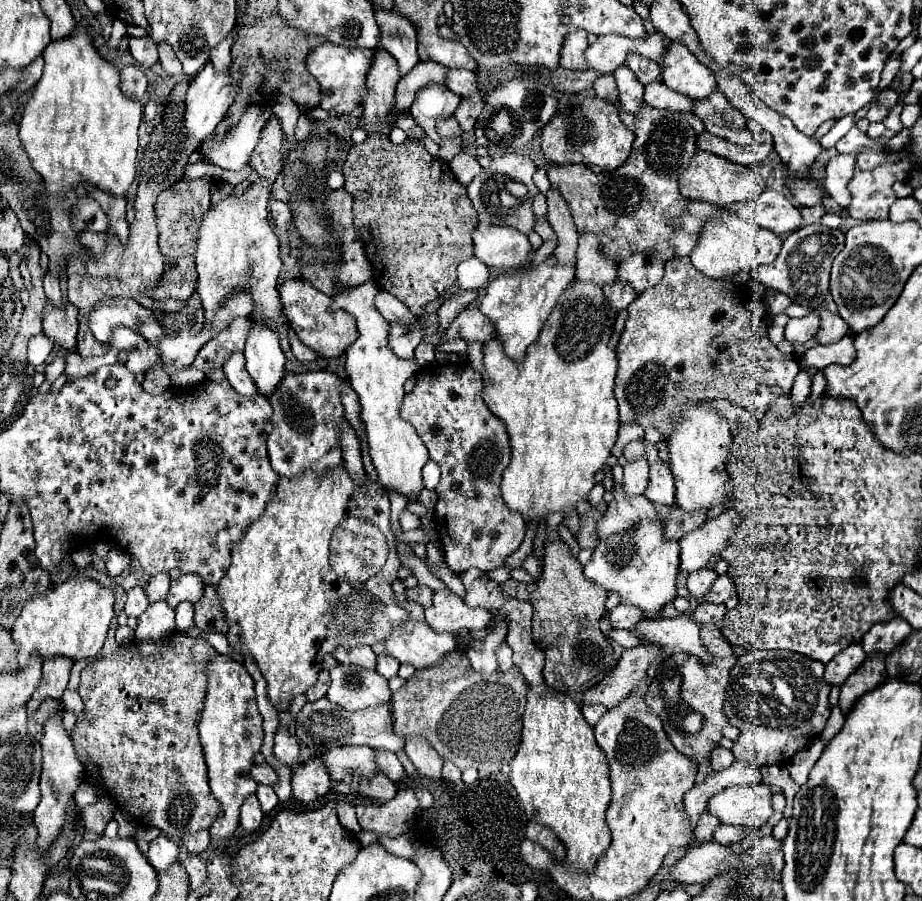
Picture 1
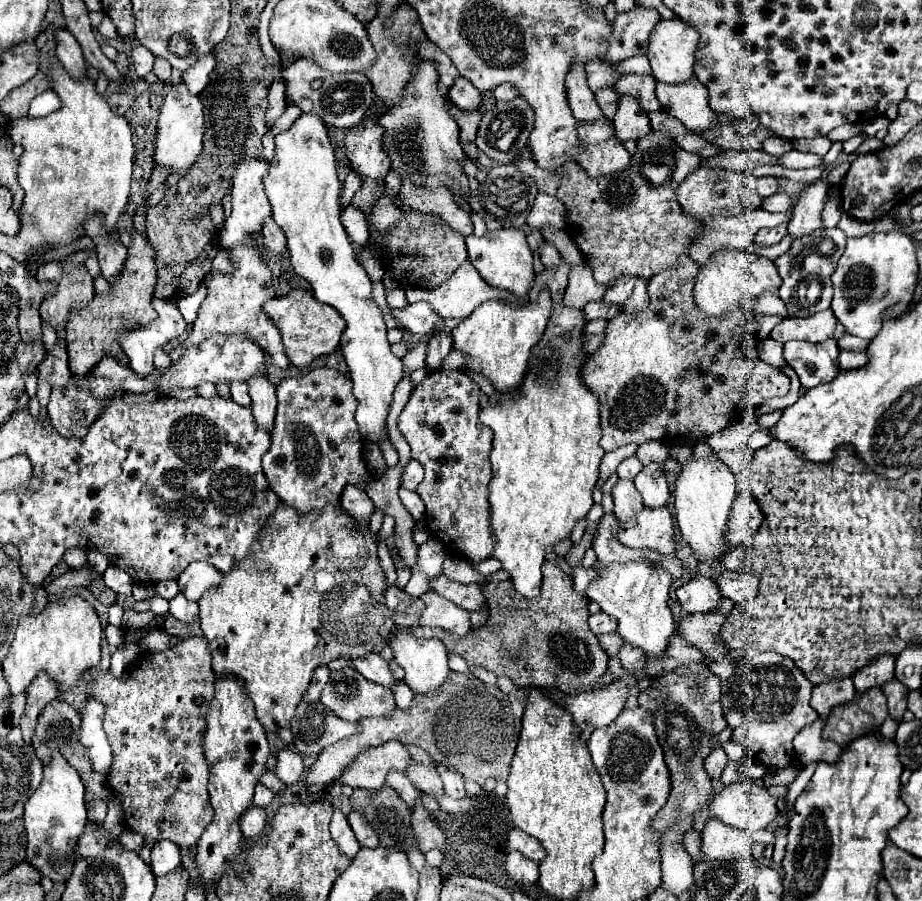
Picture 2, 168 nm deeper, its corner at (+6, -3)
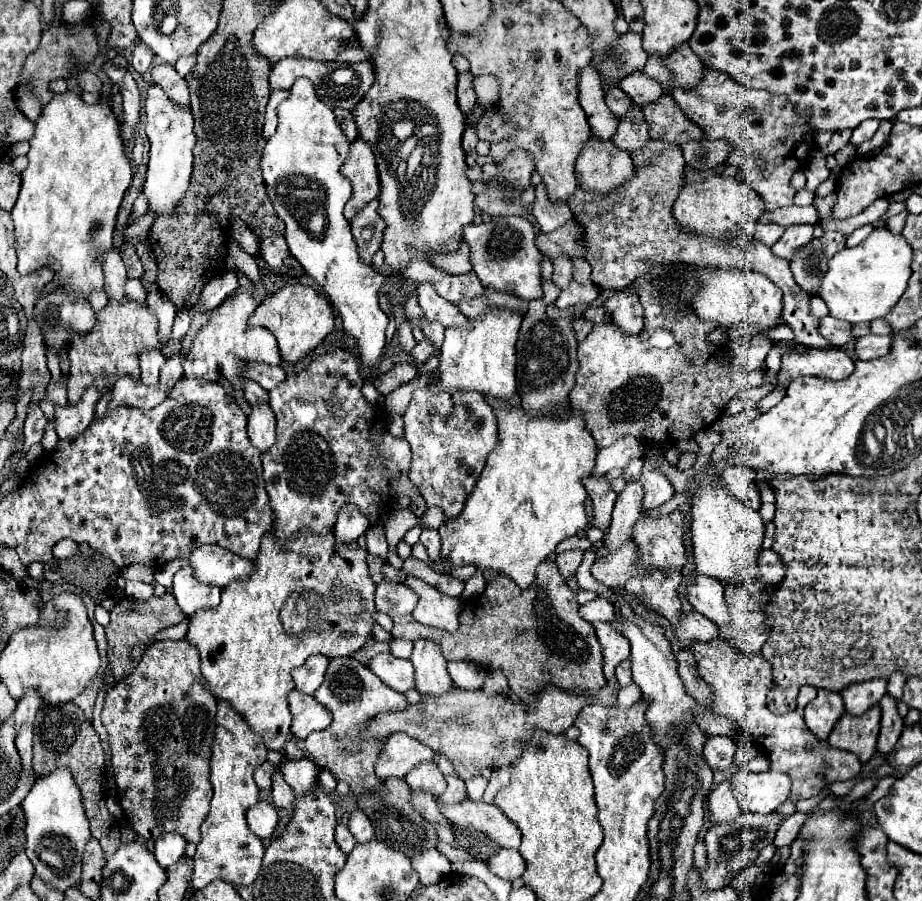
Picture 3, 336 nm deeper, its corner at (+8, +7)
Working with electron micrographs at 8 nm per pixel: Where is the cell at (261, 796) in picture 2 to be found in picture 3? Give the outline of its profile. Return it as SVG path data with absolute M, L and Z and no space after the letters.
M264 762L260 764L260 768L256 768L254 772L254 780L258 784L260 790L270 790L272 786L272 774L280 768L280 764L272 764L272 762Z

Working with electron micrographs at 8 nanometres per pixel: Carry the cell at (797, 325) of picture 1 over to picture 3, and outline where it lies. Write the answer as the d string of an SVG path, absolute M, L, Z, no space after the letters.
M826 316L820 320L820 334L824 334L824 338L828 338L838 348L856 340L852 334L852 324L844 322L844 320L836 320L832 316Z

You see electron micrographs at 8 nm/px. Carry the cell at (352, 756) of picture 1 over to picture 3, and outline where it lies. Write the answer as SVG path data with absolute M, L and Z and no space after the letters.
M396 732L388 736L388 742L384 744L384 754L380 754L376 762L376 776L380 780L386 780L390 776L404 778L408 770L418 766L420 762L434 762L436 752L422 742L410 738L408 734Z

